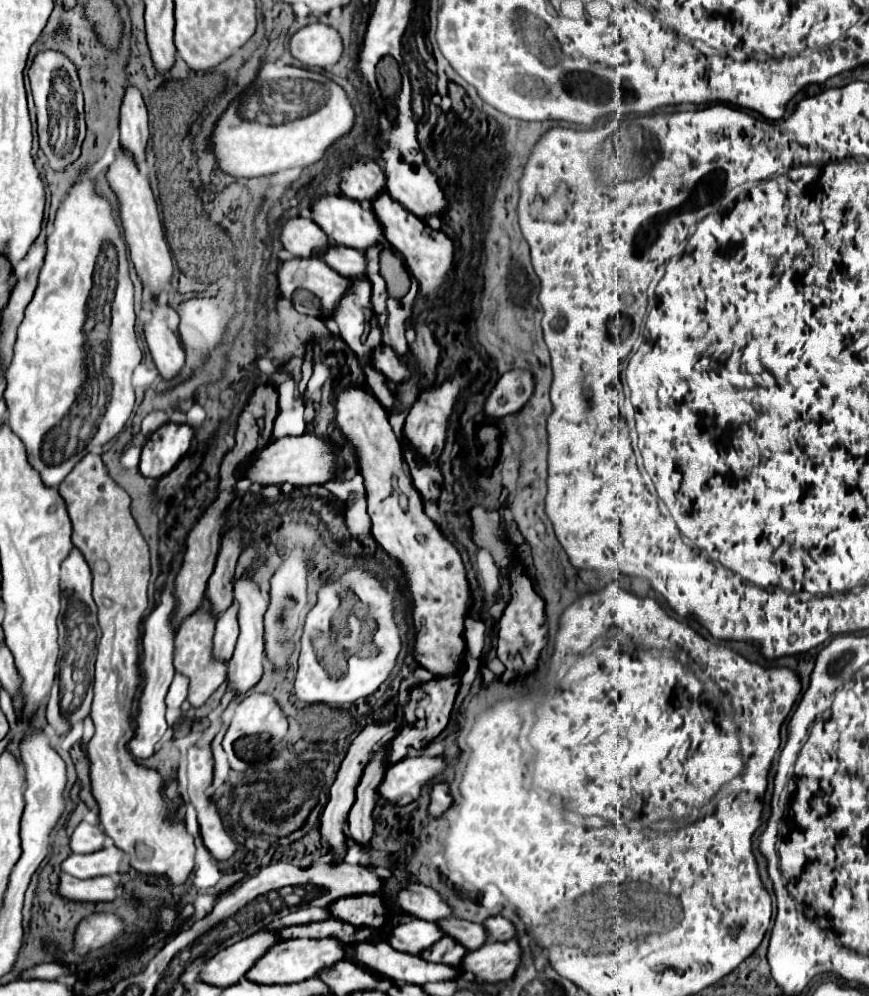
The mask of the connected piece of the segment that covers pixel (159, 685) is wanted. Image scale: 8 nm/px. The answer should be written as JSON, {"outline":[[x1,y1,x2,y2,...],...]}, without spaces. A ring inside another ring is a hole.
{"outline":[[181,554,173,562,173,572,167,580,167,586,161,594,161,604,147,616,145,620,145,634,143,634,143,656,141,656,141,672,143,672,143,684,139,692,139,714,137,714,137,730,135,736,129,740,129,754,131,758,149,758,155,752,155,744,163,738,167,732,167,722,165,722,165,694,167,688,173,680,175,668,173,668,173,640,175,640,175,628,171,622,171,608,175,608,175,600,171,596,173,592,173,580,175,572,181,564]]}

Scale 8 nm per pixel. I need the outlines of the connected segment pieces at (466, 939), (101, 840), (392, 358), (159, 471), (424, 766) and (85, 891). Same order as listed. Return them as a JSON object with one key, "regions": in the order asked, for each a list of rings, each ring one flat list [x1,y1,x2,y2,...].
{"regions":[[[449,916,449,918,437,920,437,926,443,934,455,938,459,944,465,944,467,950,477,950,481,944,487,942,487,932,481,924,473,924,473,922]],[[81,822,73,836,69,838,69,848,75,854,89,854,95,852,97,848,101,848,107,842,107,836,103,832,103,828,99,824,89,824,89,822]],[[381,344,379,348,373,350,373,354,371,354,371,364,373,364,373,368,375,368,377,372,381,372,387,380,391,380,391,382,395,382,395,384,401,384,401,382,405,382,405,380,411,376,411,372,407,370,403,358,399,358,399,356,397,356,389,346,385,346,385,344]],[[167,422,149,434,143,452,139,470,145,478,157,480,165,472,169,472,187,452,195,430,189,424,173,424]],[[417,756,401,760,385,770,385,776,377,786,377,794,391,804,405,806,417,800,421,788,427,786,443,770,445,770,445,760,439,756,437,758]],[[59,874,57,894,69,902,111,902,117,896,117,882,109,876,79,880,69,874]]]}

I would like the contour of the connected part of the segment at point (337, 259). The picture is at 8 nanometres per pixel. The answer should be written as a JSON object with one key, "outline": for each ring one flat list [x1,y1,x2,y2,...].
{"outline":[[329,246,323,254,319,254,319,258,341,276,365,278,365,258,361,250,347,246]]}

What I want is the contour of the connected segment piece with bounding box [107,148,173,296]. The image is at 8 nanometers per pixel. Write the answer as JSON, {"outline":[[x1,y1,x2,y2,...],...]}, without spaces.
{"outline":[[119,148,113,164,107,170,107,182,109,182,109,188,113,190,113,194,119,202,119,220,121,220,123,236,125,236,125,242,129,246,135,270,145,286,145,292,161,296,171,280,173,262,171,262,169,246,167,246,165,236,163,236,163,226,159,220,157,202,155,202,155,194,151,190,149,178,145,178,141,174,133,156,129,156,129,152,125,152,125,148]]}

